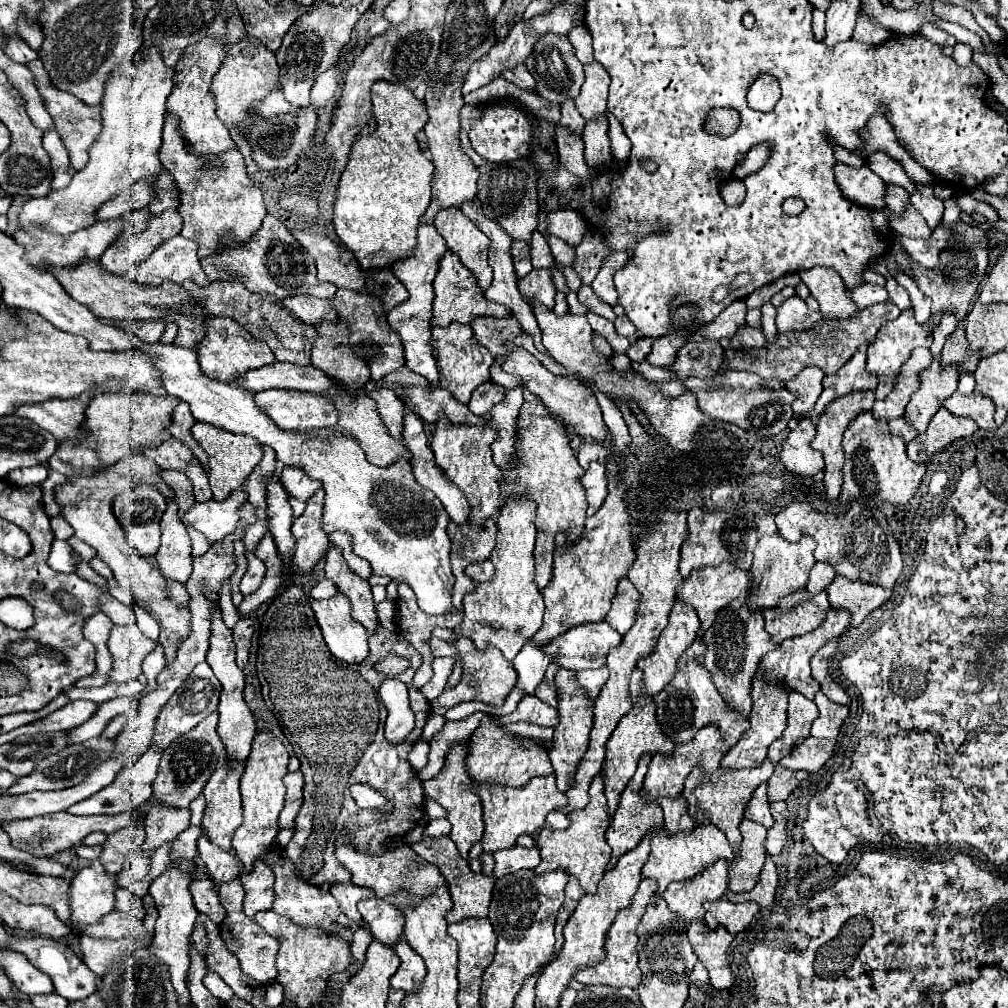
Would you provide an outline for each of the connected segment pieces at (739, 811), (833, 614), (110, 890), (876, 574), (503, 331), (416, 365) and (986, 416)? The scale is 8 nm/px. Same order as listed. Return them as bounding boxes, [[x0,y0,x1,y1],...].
[[683,761,773,857],[761,609,849,699],[71,867,115,923],[775,501,903,589],[471,317,539,357],[387,225,447,385],[943,393,997,431]]

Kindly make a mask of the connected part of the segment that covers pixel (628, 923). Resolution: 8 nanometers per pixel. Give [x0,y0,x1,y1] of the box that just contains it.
[575,879,657,989]

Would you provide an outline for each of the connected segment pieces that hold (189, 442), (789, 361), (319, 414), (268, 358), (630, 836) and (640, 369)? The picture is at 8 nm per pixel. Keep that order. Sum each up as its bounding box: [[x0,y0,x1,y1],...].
[[171,401,207,467],[725,303,901,383],[255,389,337,431],[195,317,275,381],[607,753,663,859],[633,363,677,383]]

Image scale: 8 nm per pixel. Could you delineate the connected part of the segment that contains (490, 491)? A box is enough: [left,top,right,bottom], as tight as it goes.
[431,419,501,525]

